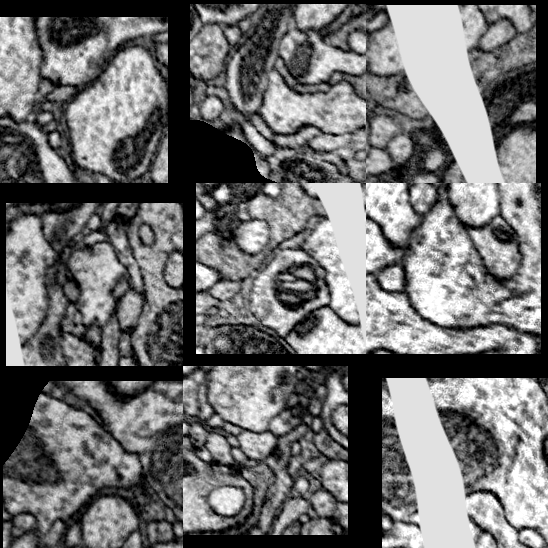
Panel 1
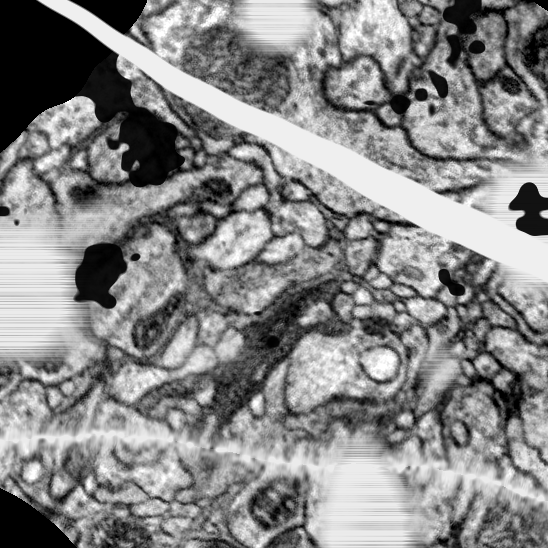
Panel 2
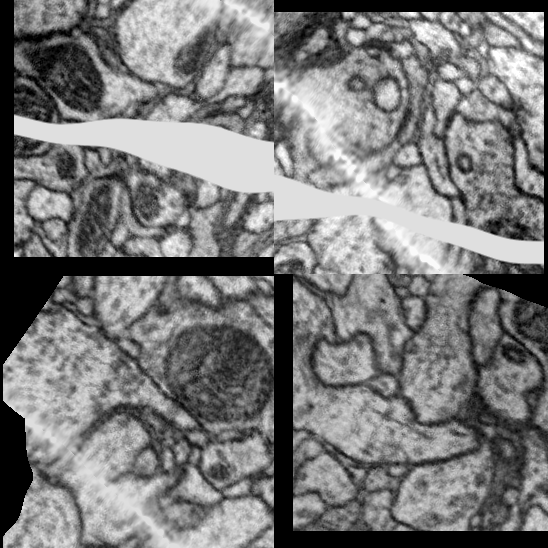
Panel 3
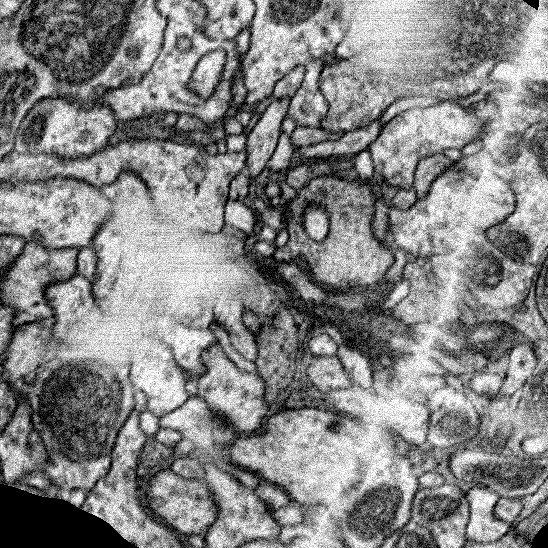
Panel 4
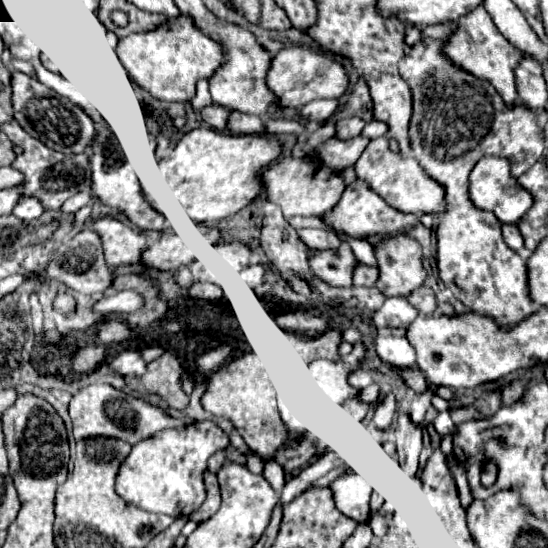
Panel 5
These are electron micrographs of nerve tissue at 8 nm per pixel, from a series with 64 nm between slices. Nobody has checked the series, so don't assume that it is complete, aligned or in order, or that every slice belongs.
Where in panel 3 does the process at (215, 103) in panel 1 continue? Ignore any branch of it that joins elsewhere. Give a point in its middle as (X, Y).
(55, 228)

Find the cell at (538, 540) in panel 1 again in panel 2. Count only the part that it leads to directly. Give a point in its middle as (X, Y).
(296, 191)

